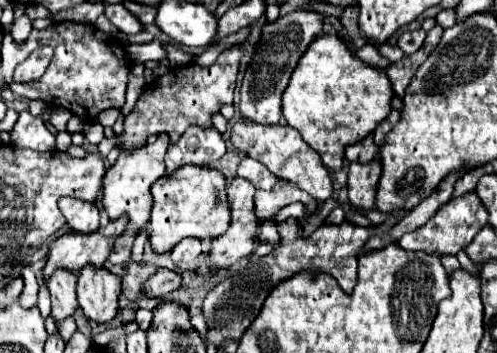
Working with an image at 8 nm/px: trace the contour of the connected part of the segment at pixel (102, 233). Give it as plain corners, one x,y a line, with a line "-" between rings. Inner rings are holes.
128,215
110,221
106,227
100,227
94,233
76,233
76,231
64,233
50,245
48,261
44,267
44,279
48,279
52,271
60,267
70,271
80,271
90,263
94,267
102,267
112,251
114,239
124,233
126,225

